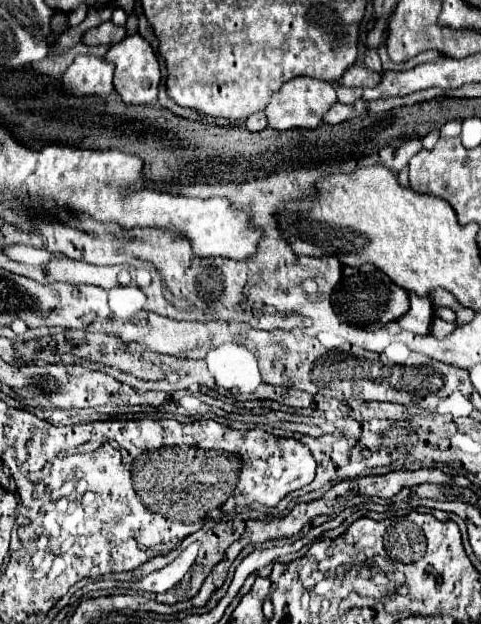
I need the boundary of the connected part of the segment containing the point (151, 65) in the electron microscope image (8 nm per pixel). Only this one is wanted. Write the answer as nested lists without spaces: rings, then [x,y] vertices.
[[[129,35],[123,41],[109,47],[105,53],[105,59],[115,65],[115,91],[123,97],[125,103],[155,103],[157,101],[157,89],[161,81],[159,73],[159,61],[151,49],[151,45],[141,35]]]

